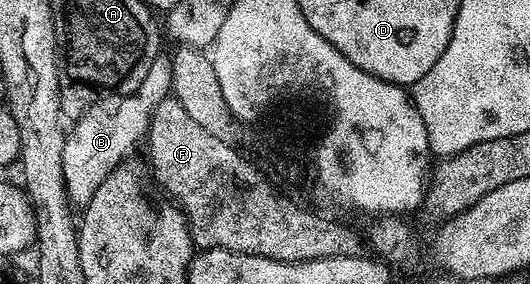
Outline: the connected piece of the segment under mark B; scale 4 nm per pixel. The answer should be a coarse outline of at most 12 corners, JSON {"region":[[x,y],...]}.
{"region":[[150,64],[133,94],[71,123],[62,172],[87,206],[145,141],[172,93],[172,64]]}

